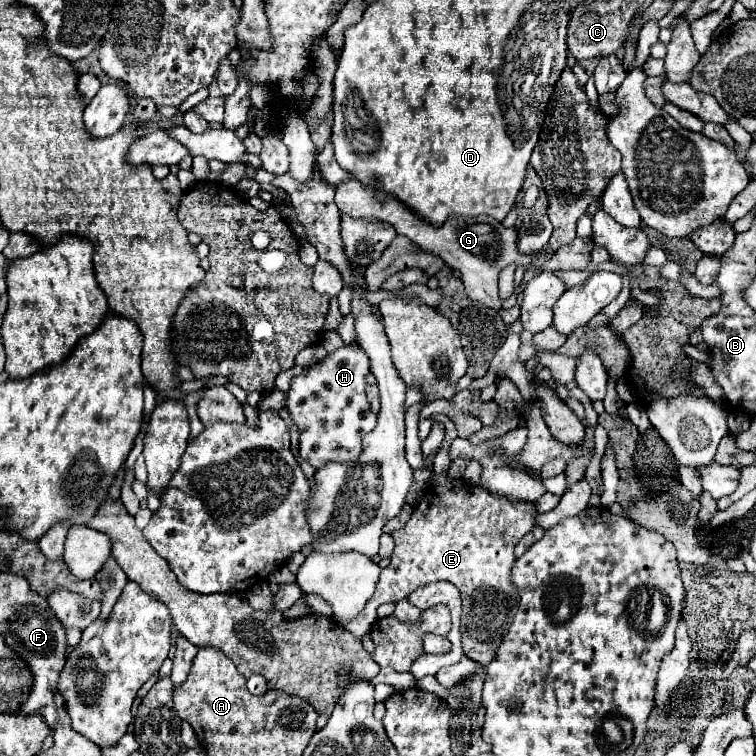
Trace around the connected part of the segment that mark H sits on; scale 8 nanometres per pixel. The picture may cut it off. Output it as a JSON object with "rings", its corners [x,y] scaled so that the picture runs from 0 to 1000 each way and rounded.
{"rings":[[[468,451],[413,480],[405,493],[386,501],[378,541],[397,573],[397,604],[415,620],[439,610],[474,607],[479,599],[481,575],[497,565],[497,546],[492,546],[484,525],[487,496],[489,475]]]}

